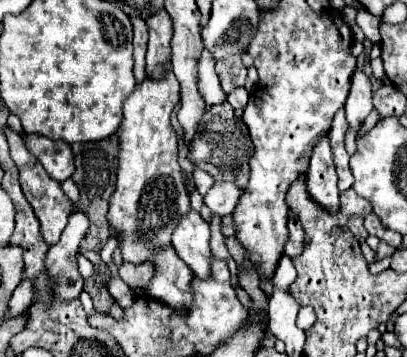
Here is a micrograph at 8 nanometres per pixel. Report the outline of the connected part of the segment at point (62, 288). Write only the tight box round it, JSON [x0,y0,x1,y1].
[45,212,89,300]

